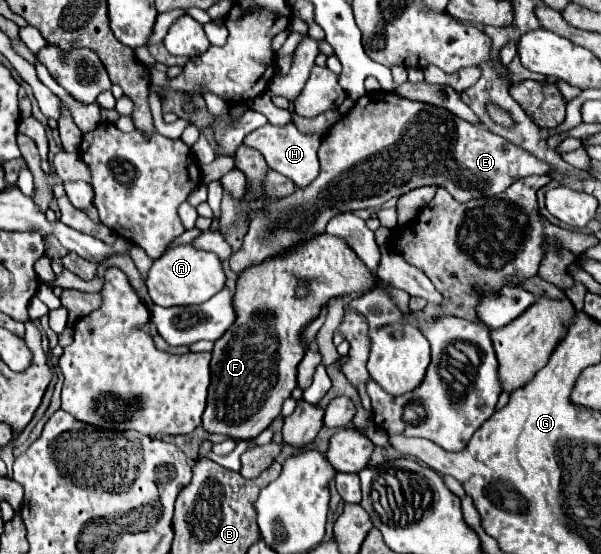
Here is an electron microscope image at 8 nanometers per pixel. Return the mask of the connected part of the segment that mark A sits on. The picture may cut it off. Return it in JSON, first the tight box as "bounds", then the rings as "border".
{"bounds":[146,244,226,306],"border":[[[182,244],[170,248],[152,264],[146,286],[152,302],[158,306],[190,306],[202,304],[220,292],[226,286],[226,274],[216,254],[196,250],[192,244]]]}

